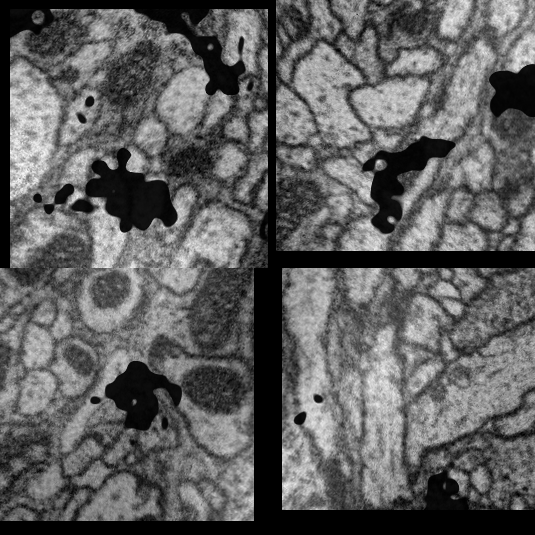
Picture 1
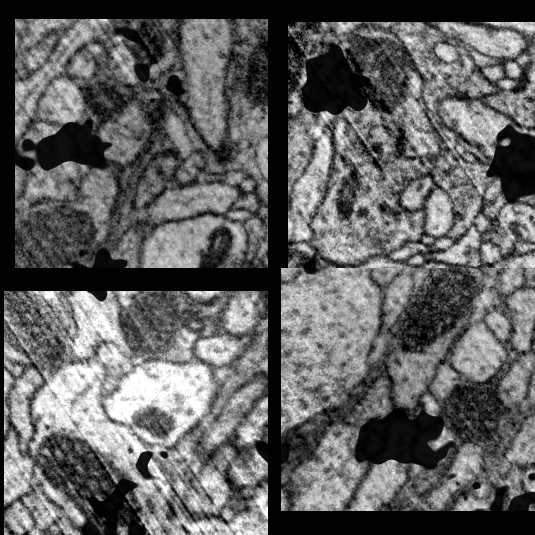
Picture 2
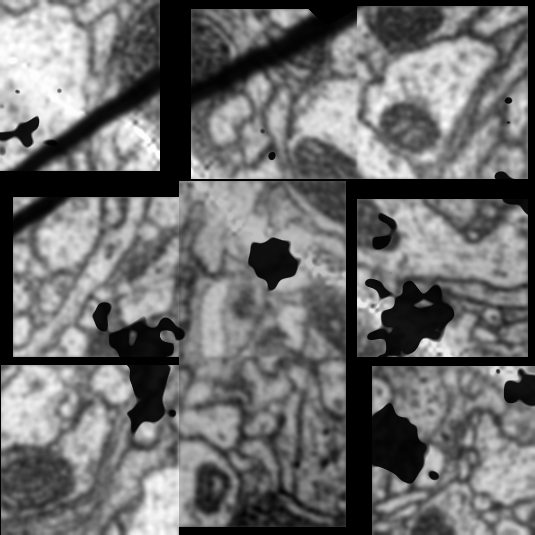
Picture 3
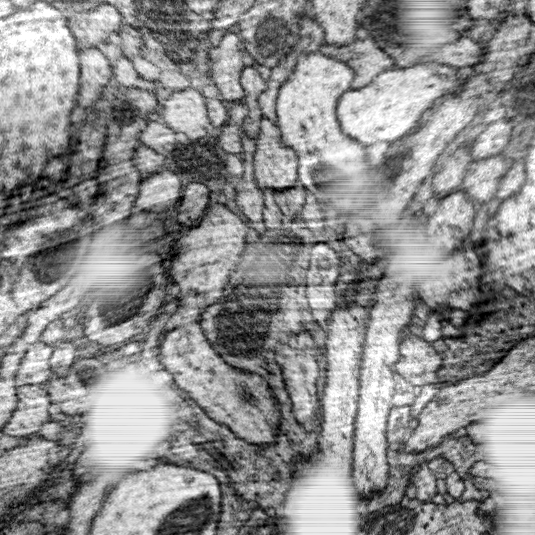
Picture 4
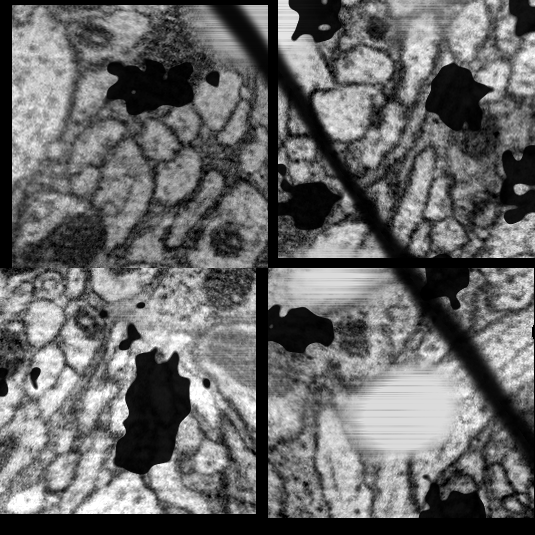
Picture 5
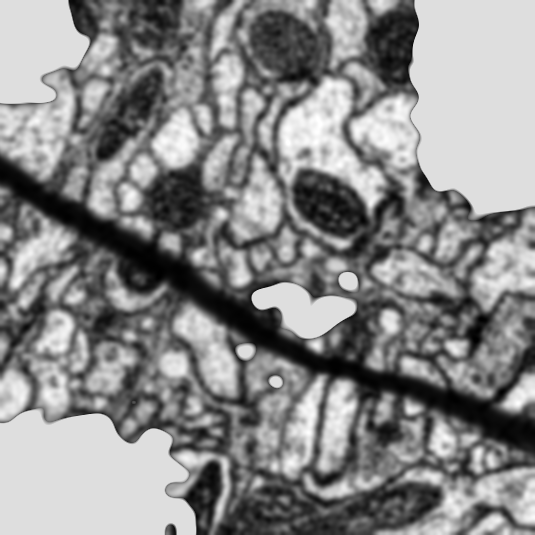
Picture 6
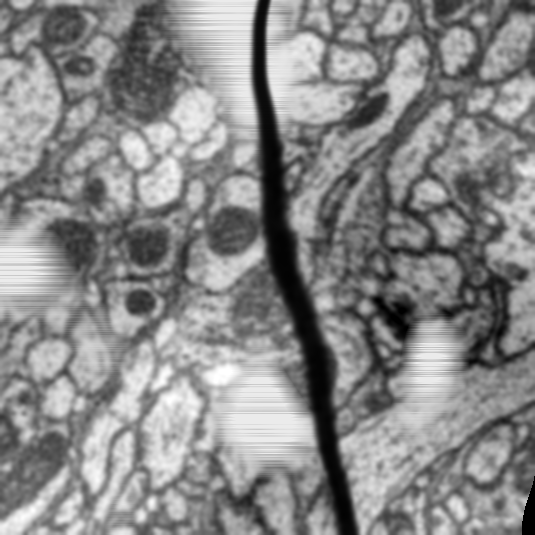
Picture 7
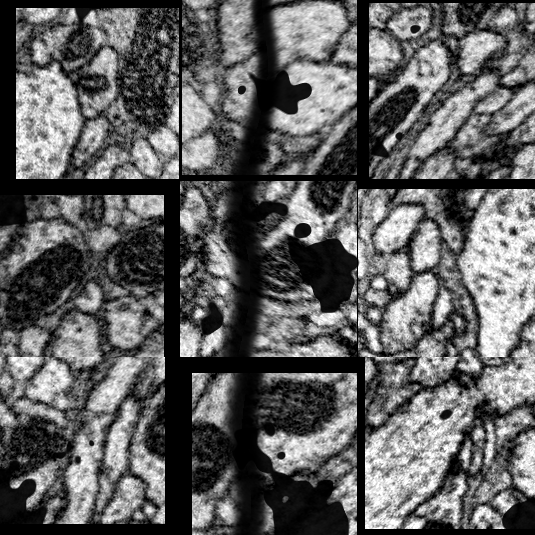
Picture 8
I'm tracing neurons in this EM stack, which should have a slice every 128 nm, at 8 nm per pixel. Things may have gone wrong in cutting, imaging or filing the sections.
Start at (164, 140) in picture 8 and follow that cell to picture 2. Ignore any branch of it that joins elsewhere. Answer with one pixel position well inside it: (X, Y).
(446, 380)

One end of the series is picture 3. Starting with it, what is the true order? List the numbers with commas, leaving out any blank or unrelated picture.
3, 2, 6, 4, 1, 5, 7, 8

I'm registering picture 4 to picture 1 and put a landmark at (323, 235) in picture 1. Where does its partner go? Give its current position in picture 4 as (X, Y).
(312, 277)

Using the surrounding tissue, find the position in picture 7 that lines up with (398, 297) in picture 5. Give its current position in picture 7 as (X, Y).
(360, 332)

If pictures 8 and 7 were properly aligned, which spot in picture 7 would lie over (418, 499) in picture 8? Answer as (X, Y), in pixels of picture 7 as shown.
(390, 496)

